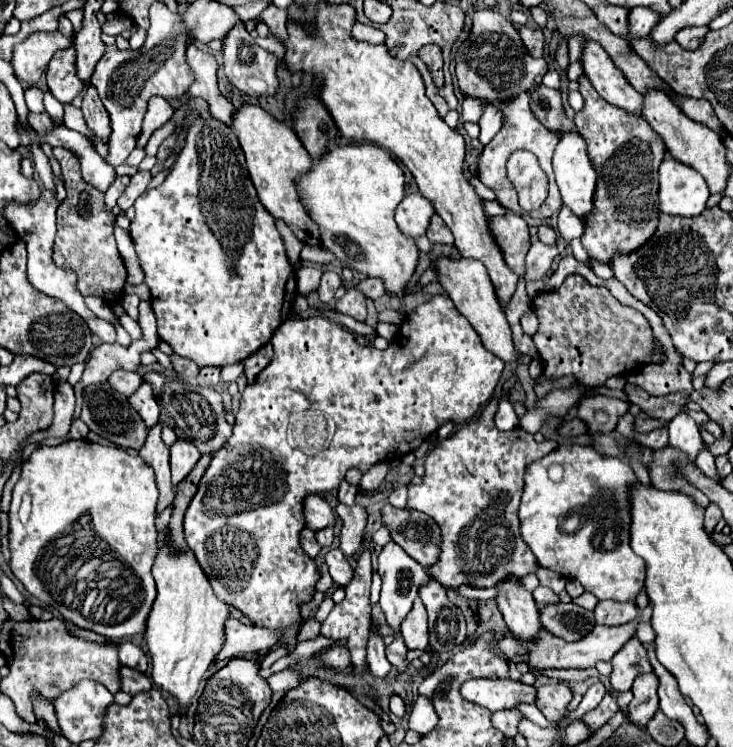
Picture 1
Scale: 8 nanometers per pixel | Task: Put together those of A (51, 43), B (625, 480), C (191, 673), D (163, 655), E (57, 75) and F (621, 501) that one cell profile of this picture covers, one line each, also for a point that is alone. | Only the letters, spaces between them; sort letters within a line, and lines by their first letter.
A
B F
C D
E

